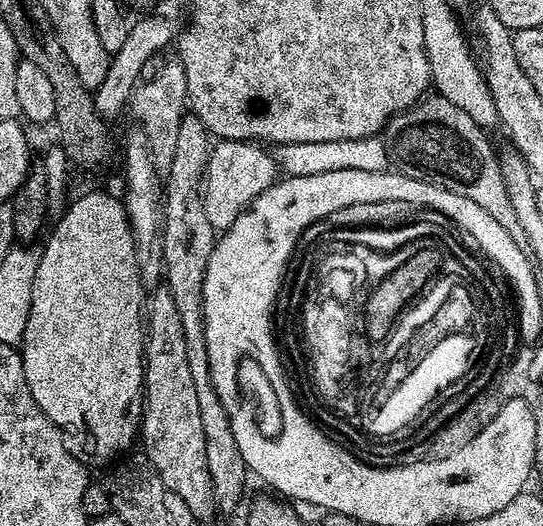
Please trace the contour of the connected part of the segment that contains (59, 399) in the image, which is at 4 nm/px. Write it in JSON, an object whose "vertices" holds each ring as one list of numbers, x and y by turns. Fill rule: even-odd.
{"vertices":[[86,192,79,200,71,199,68,207,57,217,58,225,50,232,50,237,46,240,46,249,42,252,42,257,37,257,34,265,34,281,32,282,32,302,30,303,30,309,28,310,28,322,24,326,24,334,22,335,22,342,20,345,20,351,22,354,22,366,24,368,24,382,28,384,28,390,32,394,32,398,36,402,36,406,40,408,43,414,54,423,59,432,62,433,62,442,66,447,68,454,72,458,76,458,81,464,87,466,93,466,93,464,106,464,109,465,130,443,135,443,136,437,140,432,140,425,142,423,142,398,144,395,144,389,142,387,142,378,144,375,144,286,140,282,138,277,138,267,136,266,136,250,134,249,134,243,132,242,132,230,130,229,130,219,126,216,126,205,121,199,118,200,114,196,109,196,106,192]]}

